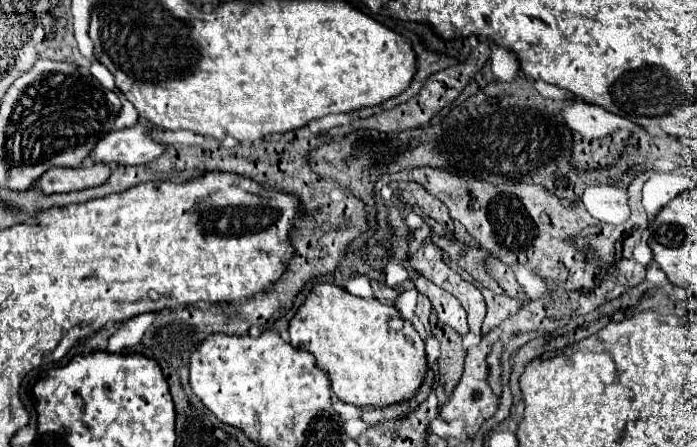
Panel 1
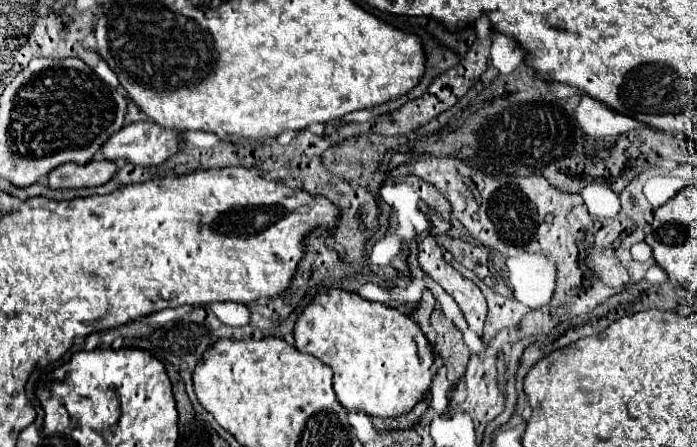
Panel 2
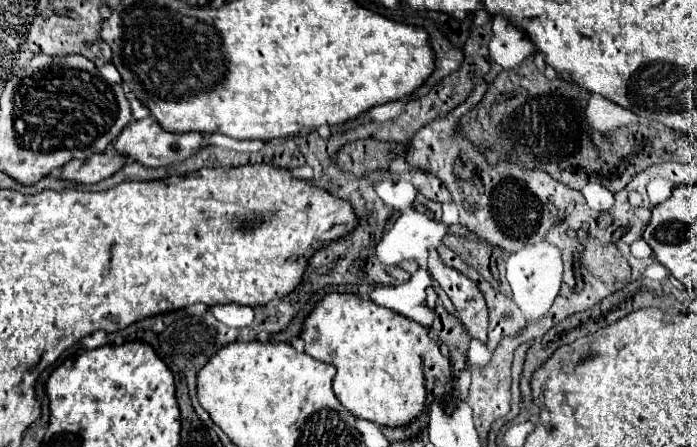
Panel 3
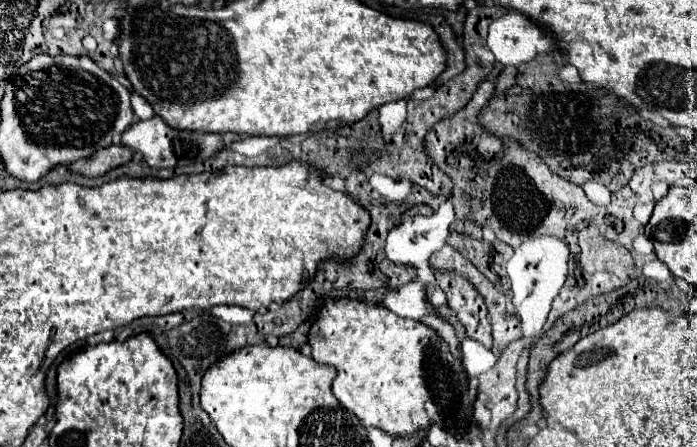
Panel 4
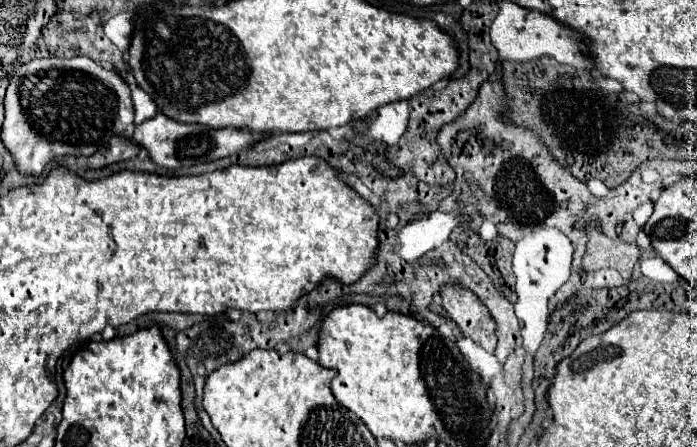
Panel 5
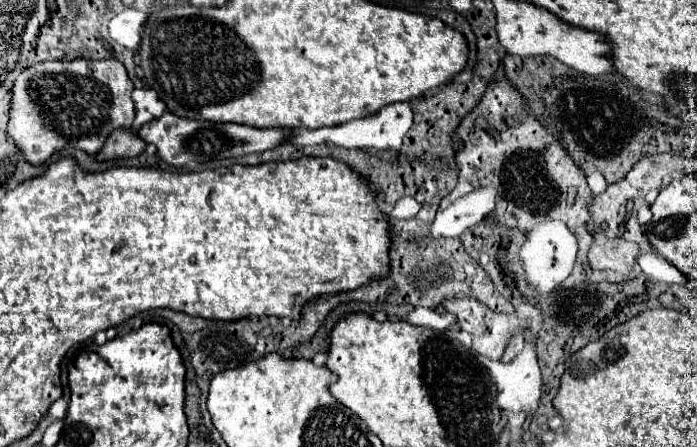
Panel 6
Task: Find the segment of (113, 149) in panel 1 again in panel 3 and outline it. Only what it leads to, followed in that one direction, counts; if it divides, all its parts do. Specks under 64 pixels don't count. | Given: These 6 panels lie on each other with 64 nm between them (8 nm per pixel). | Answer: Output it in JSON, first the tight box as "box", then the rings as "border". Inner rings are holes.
{"box":[110,118,204,166],"border":[[[144,118],[144,120],[134,120],[120,132],[120,136],[110,144],[116,154],[126,156],[128,160],[140,162],[144,166],[168,166],[168,164],[180,164],[184,162],[190,154],[200,150],[204,146],[202,136],[198,132],[166,132],[160,128],[160,124],[154,118]]]}

